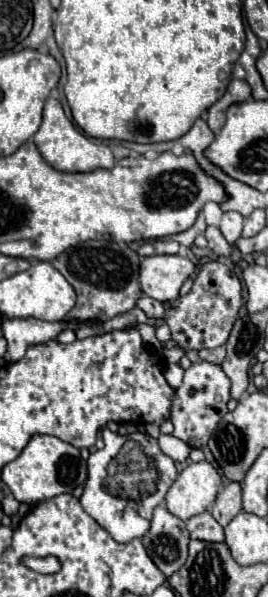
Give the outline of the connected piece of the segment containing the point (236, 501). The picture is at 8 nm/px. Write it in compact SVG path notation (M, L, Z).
M230 482L224 490L216 496L214 506L210 508L212 516L220 526L226 526L238 512L242 510L242 488L238 482Z

